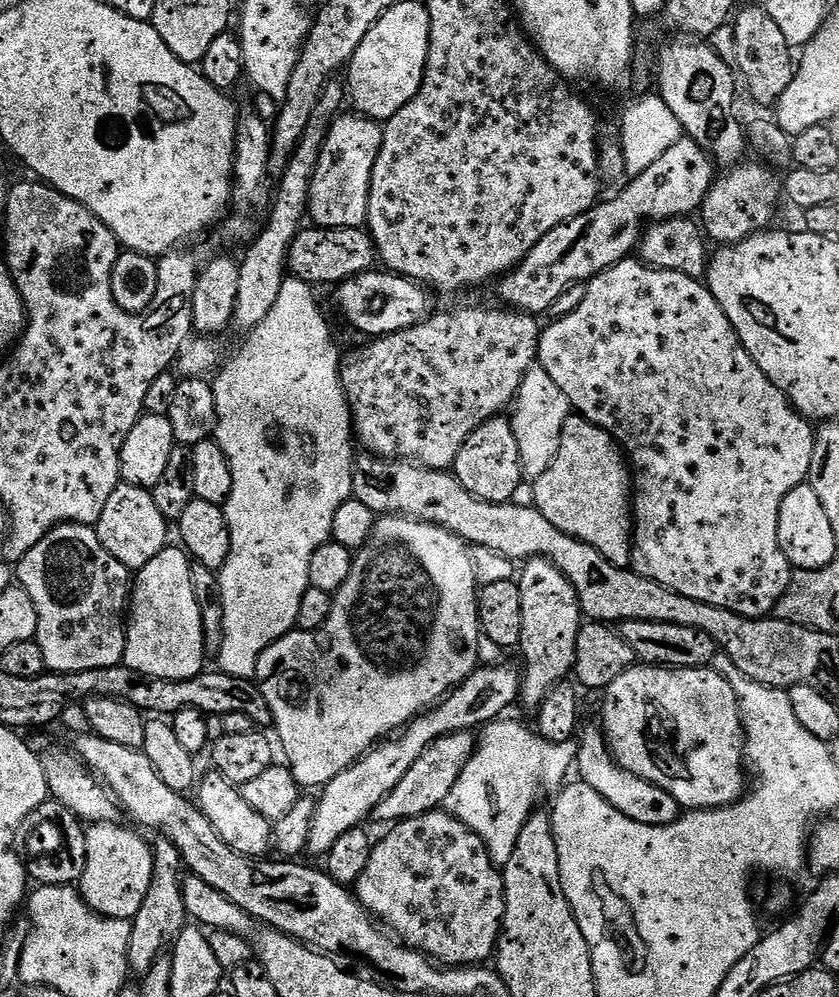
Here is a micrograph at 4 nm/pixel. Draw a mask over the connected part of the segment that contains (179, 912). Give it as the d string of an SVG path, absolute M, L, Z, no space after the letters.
M177 856L154 858L150 889L146 892L146 899L142 902L141 909L131 921L128 967L135 975L136 973L138 976L147 975L153 962L158 960L175 943L177 934L187 925L185 899L182 898L183 872L183 860Z

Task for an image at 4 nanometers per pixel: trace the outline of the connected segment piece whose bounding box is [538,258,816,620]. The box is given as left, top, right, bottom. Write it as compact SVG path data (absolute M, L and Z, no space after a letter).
M625 258L587 281L586 298L582 298L578 310L570 310L570 314L555 317L551 322L553 324L545 327L540 334L538 363L546 370L546 374L550 374L550 378L554 378L554 383L561 388L562 394L566 394L579 415L615 438L630 465L634 513L631 571L678 594L686 594L686 598L730 610L739 616L749 616L751 620L771 617L782 594L786 594L786 586L790 586L794 571L786 554L782 554L778 546L778 510L782 506L782 498L786 498L794 486L808 479L810 458L814 458L816 441L813 425L792 407L786 394L782 394L782 390L778 390L778 386L774 386L774 382L770 382L762 370L758 370L754 358L750 358L742 346L734 326L730 326L730 318L726 318L722 306L718 306L707 283L695 276L649 268L639 258Z

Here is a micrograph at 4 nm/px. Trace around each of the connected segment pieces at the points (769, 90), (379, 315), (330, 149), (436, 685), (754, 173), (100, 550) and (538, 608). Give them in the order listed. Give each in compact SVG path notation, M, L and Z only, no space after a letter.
M752 2L749 8L742 8L734 16L734 24L736 20L736 37L732 40L732 52L736 55L734 68L743 87L744 84L748 87L754 103L774 106L780 101L782 94L786 94L786 86L790 86L790 82L796 77L794 49L786 42L786 34L778 30L778 22L774 22L774 18L770 18L770 14L766 14L766 10L760 7L759 3Z
M373 270L363 272L349 280L343 280L335 289L336 304L344 320L352 328L365 332L365 337L389 336L410 326L421 324L433 311L433 293L419 280L400 276L397 272Z
M344 110L333 119L320 149L318 166L310 182L307 219L318 228L364 228L368 223L370 178L374 162L382 150L384 124L361 116L355 110Z
M380 516L372 528L372 537L353 555L350 576L333 595L330 618L318 630L302 632L293 630L287 636L276 640L258 658L254 677L262 694L272 711L272 724L276 728L282 756L285 756L287 767L292 769L296 783L301 789L308 790L317 784L323 786L335 776L342 774L354 761L360 759L369 748L375 748L381 740L391 737L397 730L403 729L417 716L427 712L441 703L460 683L476 671L480 664L478 646L480 645L480 615L478 614L478 583L475 566L472 565L472 553L469 545L459 536L440 528L437 524L427 524L421 520L412 520L409 516Z
M741 162L729 167L728 172L713 183L702 209L702 228L709 241L717 240L717 245L737 244L755 232L763 232L773 227L776 207L782 204L782 184L773 169L760 162Z
M60 524L56 528L50 529L32 549L18 561L14 568L14 576L19 587L34 598L34 606L38 610L38 630L36 631L36 641L38 646L42 646L42 658L46 658L46 669L48 672L85 672L86 670L102 670L103 668L114 668L123 665L124 647L126 646L126 609L130 604L130 570L118 562L118 558L111 556L102 546L98 538L95 527L87 524Z
M533 556L527 561L519 569L518 583L522 594L522 638L519 651L524 652L519 703L536 710L551 688L567 681L574 669L574 650L582 613L574 586L570 586L566 574L562 574L562 570L558 570L558 566L546 558Z

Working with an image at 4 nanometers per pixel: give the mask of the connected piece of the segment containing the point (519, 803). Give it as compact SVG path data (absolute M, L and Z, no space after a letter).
M508 719L493 720L479 733L476 752L462 770L458 782L454 782L454 790L450 790L443 807L443 811L458 818L470 830L474 830L478 838L482 838L490 858L498 866L510 862L510 854L514 854L514 845L518 843L518 834L522 834L522 826L526 826L532 813L537 811L539 804L536 803L547 792L555 793L569 779L568 771L573 771L578 747L575 739L561 744L552 742L540 735L539 731Z

